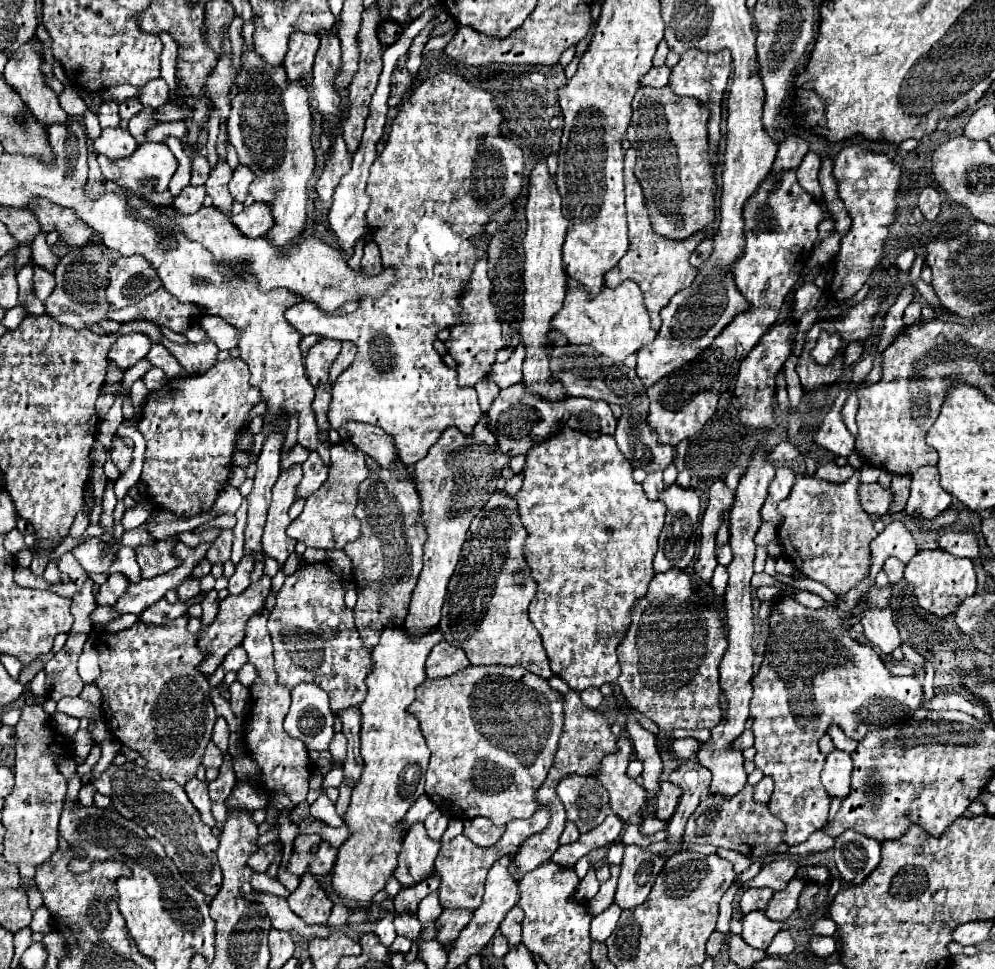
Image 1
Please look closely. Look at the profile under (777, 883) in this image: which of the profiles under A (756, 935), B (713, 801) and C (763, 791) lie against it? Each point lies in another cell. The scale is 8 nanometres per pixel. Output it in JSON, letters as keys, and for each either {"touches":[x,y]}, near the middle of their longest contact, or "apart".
{"A":"apart","B":{"touches":[771,861]},"C":"apart"}

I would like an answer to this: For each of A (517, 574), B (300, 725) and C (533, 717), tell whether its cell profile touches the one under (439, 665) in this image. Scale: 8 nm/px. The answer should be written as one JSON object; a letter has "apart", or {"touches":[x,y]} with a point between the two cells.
{"A":{"touches":[457,647]},"B":"apart","C":{"touches":[447,675]}}

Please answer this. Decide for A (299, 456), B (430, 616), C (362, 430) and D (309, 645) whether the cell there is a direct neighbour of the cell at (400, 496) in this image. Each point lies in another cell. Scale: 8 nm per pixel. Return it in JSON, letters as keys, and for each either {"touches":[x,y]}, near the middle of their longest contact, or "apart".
{"A":"apart","B":{"touches":[422,547]},"C":{"touches":[389,470]},"D":{"touches":[359,632]}}

